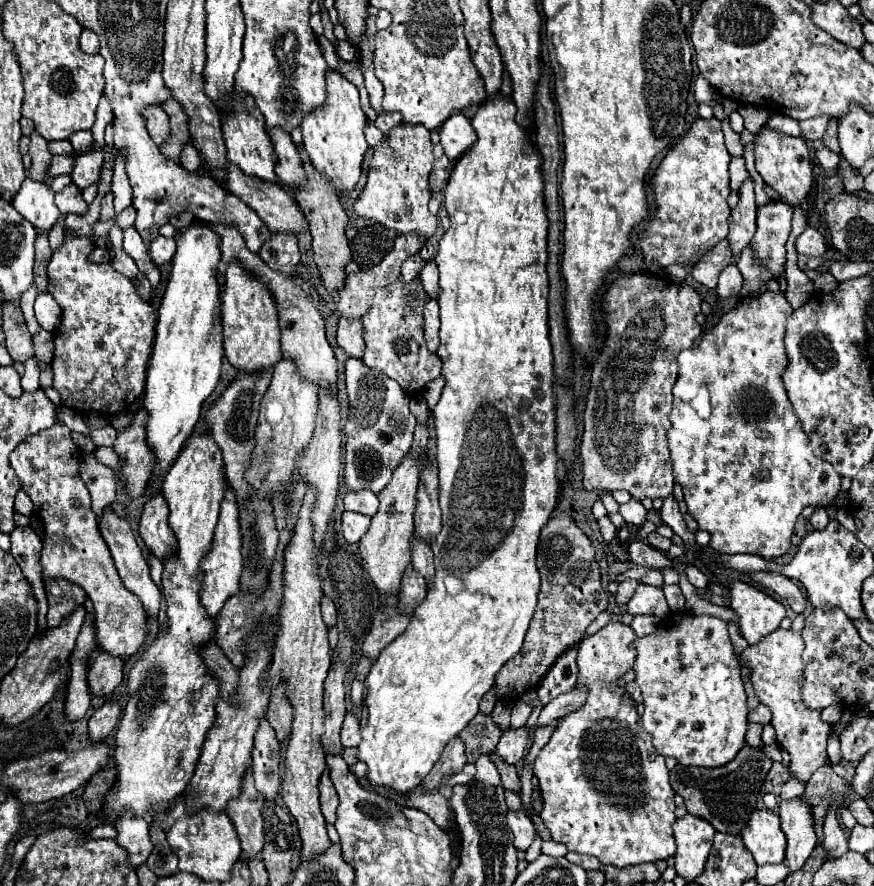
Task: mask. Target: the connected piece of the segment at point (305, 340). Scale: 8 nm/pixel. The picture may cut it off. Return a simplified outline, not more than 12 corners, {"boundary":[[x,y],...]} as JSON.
{"boundary":[[236,228],[222,236],[224,264],[240,260],[276,298],[282,356],[298,374],[338,392],[338,360],[324,320],[292,276],[246,248]]}

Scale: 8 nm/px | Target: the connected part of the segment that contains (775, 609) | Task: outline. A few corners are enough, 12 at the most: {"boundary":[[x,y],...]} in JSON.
{"boundary":[[734,582],[730,608],[748,644],[772,634],[786,616],[778,600]]}

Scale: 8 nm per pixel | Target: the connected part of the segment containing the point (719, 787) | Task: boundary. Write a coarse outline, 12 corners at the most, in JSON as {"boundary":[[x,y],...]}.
{"boundary":[[746,744],[720,768],[676,764],[688,814],[738,836],[772,760]]}

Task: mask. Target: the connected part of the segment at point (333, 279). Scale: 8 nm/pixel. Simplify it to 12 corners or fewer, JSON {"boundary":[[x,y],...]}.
{"boundary":[[298,152],[306,186],[294,190],[324,286],[342,288],[348,216],[328,180]]}

